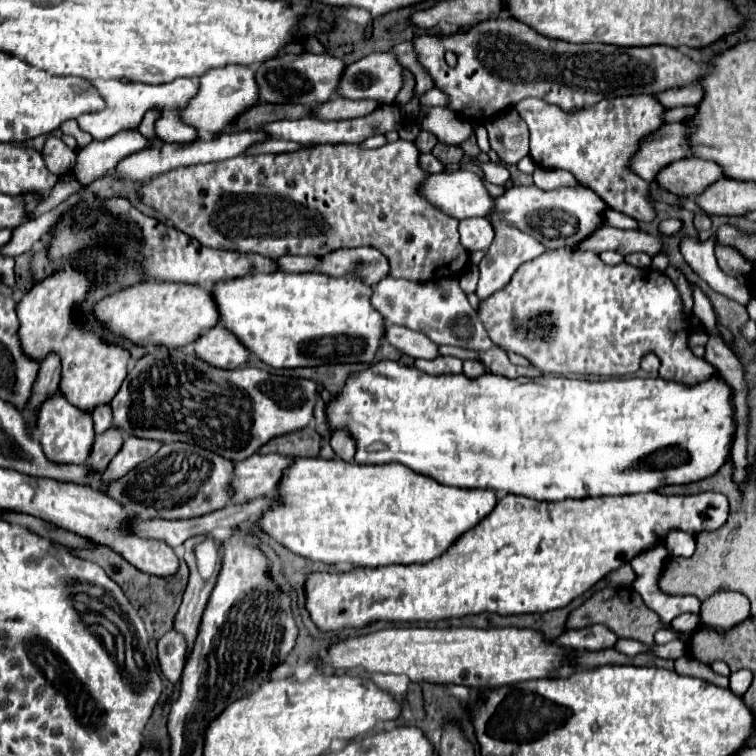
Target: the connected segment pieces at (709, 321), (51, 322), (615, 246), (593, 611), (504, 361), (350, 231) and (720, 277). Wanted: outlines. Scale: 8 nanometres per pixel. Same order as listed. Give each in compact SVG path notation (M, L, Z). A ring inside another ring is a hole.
M692 284L692 290L694 290L694 316L702 320L702 324L706 326L706 330L710 334L720 336L720 330L716 328L716 316L714 316L710 300L702 294L702 290L696 284Z
M86 262L84 268L64 264L58 272L38 282L18 302L22 350L34 360L44 360L48 352L58 352L62 358L60 390L66 394L68 402L82 410L112 402L128 372L130 352L100 338L92 328L80 328L76 318L76 306L86 300L92 286L102 284L104 278L104 270L94 270L90 262Z
M602 226L576 250L584 250L584 248L594 250L596 254L604 250L614 250L614 252L618 250L624 256L632 252L646 252L648 256L656 256L658 252L662 252L662 240L642 230L620 230L612 226Z
M604 588L604 590L598 590L580 608L576 608L568 618L568 628L586 628L586 626L592 626L592 624L604 624L612 632L616 632L618 636L634 638L634 640L640 640L644 644L654 644L652 634L656 630L660 630L658 614L652 612L648 606L644 606L640 594L636 594L636 590L632 590L632 588L618 588L618 590ZM586 614L588 614L588 620L586 620Z
M494 346L492 350L486 350L484 354L480 354L480 358L492 374L500 374L500 376L506 376L506 378L518 378L518 376L536 378L536 376L542 376L536 368L520 368L520 366L510 364L506 352L498 346Z
M396 140L390 142L378 150L366 150L360 148L356 144L321 144L314 146L303 146L297 151L284 154L244 154L244 156L236 156L232 160L224 160L224 162L214 162L214 164L200 164L200 166L186 166L186 168L176 168L172 172L160 174L156 176L152 182L144 184L140 190L142 202L156 208L162 216L166 216L180 232L192 236L208 246L208 248L220 248L220 250L236 250L236 252L256 252L268 258L280 258L286 254L296 254L296 256L326 256L334 250L340 248L358 248L358 246L372 246L378 248L384 256L388 256L390 260L390 276L392 278L406 278L412 282L438 282L444 278L460 278L468 268L468 260L470 260L470 252L460 244L458 238L458 220L444 214L440 208L436 208L434 204L430 204L422 194L418 194L418 186L428 178L428 172L420 168L420 152L412 142L406 140Z
M682 236L680 252L688 266L716 292L736 300L738 304L746 306L750 302L750 290L746 284L738 282L736 278L724 274L714 256L714 240L698 240L696 236Z

